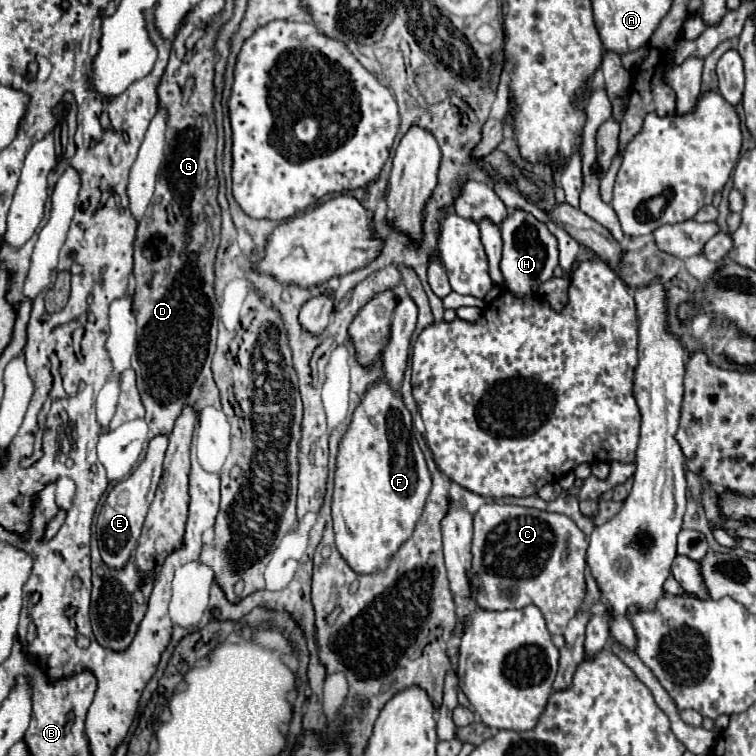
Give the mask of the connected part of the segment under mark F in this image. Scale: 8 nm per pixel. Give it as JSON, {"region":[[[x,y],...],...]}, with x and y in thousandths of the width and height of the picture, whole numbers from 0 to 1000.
{"region":[[[499,505],[485,516],[472,537],[467,556],[448,587],[443,648],[440,648],[440,698],[443,722],[470,759],[499,759],[509,754],[525,728],[546,706],[546,698],[560,677],[570,648],[570,627],[560,608],[560,598],[546,577],[544,548],[528,519],[520,519],[512,505]]]}

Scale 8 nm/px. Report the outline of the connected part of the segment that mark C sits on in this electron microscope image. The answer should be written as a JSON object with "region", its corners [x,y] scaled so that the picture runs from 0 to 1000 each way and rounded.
{"region":[[[644,664],[626,683],[626,714],[623,714],[623,775],[626,796],[639,807],[673,807],[708,799],[721,820],[729,839],[745,839],[753,820],[763,812],[774,791],[774,730],[776,709],[763,693],[734,677],[710,672],[694,672],[668,664]]]}

